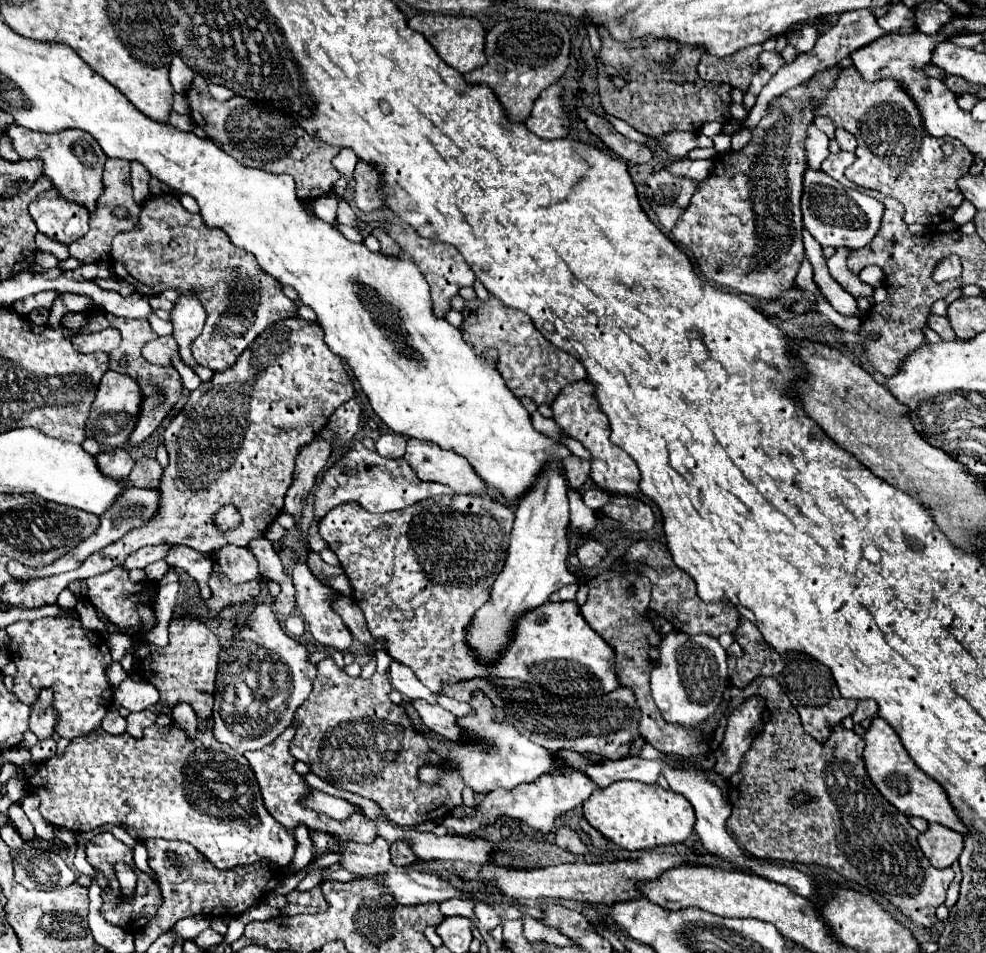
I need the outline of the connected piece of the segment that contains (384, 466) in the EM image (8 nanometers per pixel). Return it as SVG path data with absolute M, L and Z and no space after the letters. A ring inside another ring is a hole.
M356 441L348 451L348 455L342 457L340 463L336 463L330 471L324 473L316 489L314 515L320 519L332 507L338 507L348 501L360 503L370 513L386 513L386 511L406 509L418 501L424 501L436 495L454 495L454 491L450 491L450 487L442 487L442 483L420 481L414 475L412 467L406 463L406 459L386 459L376 451L366 449L360 441Z

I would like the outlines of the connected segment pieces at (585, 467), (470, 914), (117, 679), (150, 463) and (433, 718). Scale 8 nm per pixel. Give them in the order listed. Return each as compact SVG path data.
M570 455L564 459L566 463L566 471L568 471L568 479L570 483L576 487L576 489L582 489L586 479L588 479L588 473L590 473L590 463L584 461L584 459L578 459L576 455Z
M450 899L450 901L444 901L440 905L440 911L444 917L450 917L450 915L466 915L468 919L474 921L474 925L477 927L477 917L474 917L474 903L466 901L466 899Z
M112 661L108 667L106 667L106 679L112 687L118 687L122 683L122 679L126 679L128 673L122 669L122 665L118 661Z
M140 457L130 473L130 481L136 487L152 489L152 487L158 487L160 479L162 479L162 467L152 457Z
M412 699L412 707L418 711L422 723L446 739L462 739L464 731L456 725L456 717L440 705L430 705L424 699Z

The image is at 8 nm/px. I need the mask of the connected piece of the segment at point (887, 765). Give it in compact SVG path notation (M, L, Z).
M880 717L872 719L870 729L864 735L866 747L864 747L864 761L870 779L880 789L880 793L898 807L904 815L922 817L928 823L940 823L944 827L950 827L958 833L966 833L966 825L962 819L958 819L958 813L950 809L950 799L946 799L946 791L942 791L940 783L930 779L906 753L904 745L900 743L900 737L894 733L894 729Z

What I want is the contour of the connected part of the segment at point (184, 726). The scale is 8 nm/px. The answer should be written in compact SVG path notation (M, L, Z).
M180 703L180 705L176 705L172 710L171 719L173 725L186 733L188 739L196 735L196 731L198 731L198 719L196 719L196 713L194 713L194 709L189 704Z

